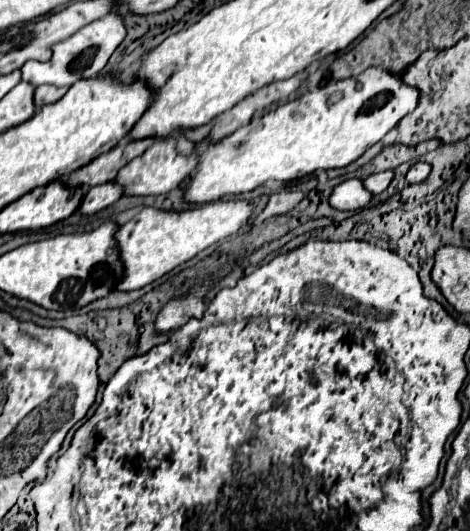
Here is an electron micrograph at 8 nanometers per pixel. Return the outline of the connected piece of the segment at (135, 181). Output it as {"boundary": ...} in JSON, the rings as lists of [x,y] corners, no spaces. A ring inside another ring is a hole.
{"boundary":[[[174,138],[158,140],[144,154],[140,154],[132,162],[128,162],[118,172],[118,178],[114,178],[114,182],[124,190],[124,196],[164,194],[164,192],[170,192],[172,188],[178,188],[186,178],[190,178],[190,174],[196,172],[196,152],[192,156],[180,156],[174,146],[176,146]]]}

